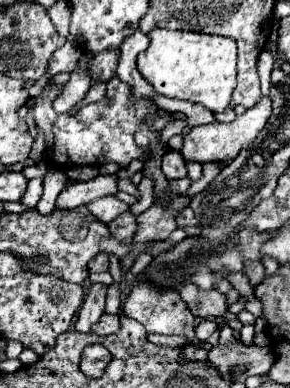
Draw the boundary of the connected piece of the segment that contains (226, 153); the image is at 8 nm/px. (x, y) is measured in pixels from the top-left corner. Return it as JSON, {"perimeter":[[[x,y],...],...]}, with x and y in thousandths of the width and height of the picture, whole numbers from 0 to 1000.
{"perimeter":[[[897,253],[883,273],[855,278],[834,299],[814,299],[807,314],[793,320],[766,320],[752,309],[724,314],[724,320],[703,320],[703,325],[669,325],[641,356],[634,356],[634,376],[628,376],[628,402],[634,412],[669,412],[669,418],[690,418],[690,423],[710,423],[710,418],[800,418],[821,392],[834,381],[848,381],[883,351],[890,340],[910,330],[910,320],[924,314],[938,294],[938,263],[931,253]]]}

